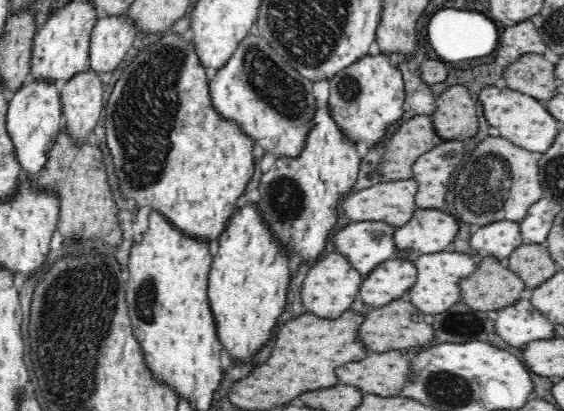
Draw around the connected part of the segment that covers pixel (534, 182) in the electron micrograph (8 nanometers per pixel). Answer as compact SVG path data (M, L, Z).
M489 135L475 150L473 154L467 158L465 166L459 166L459 172L455 176L455 184L453 184L453 204L455 210L459 214L459 218L467 224L491 224L493 220L518 222L520 223L532 204L535 204L541 197L545 196L543 181L538 176L540 173L539 159L541 154L525 150L509 139L503 137L492 137Z

